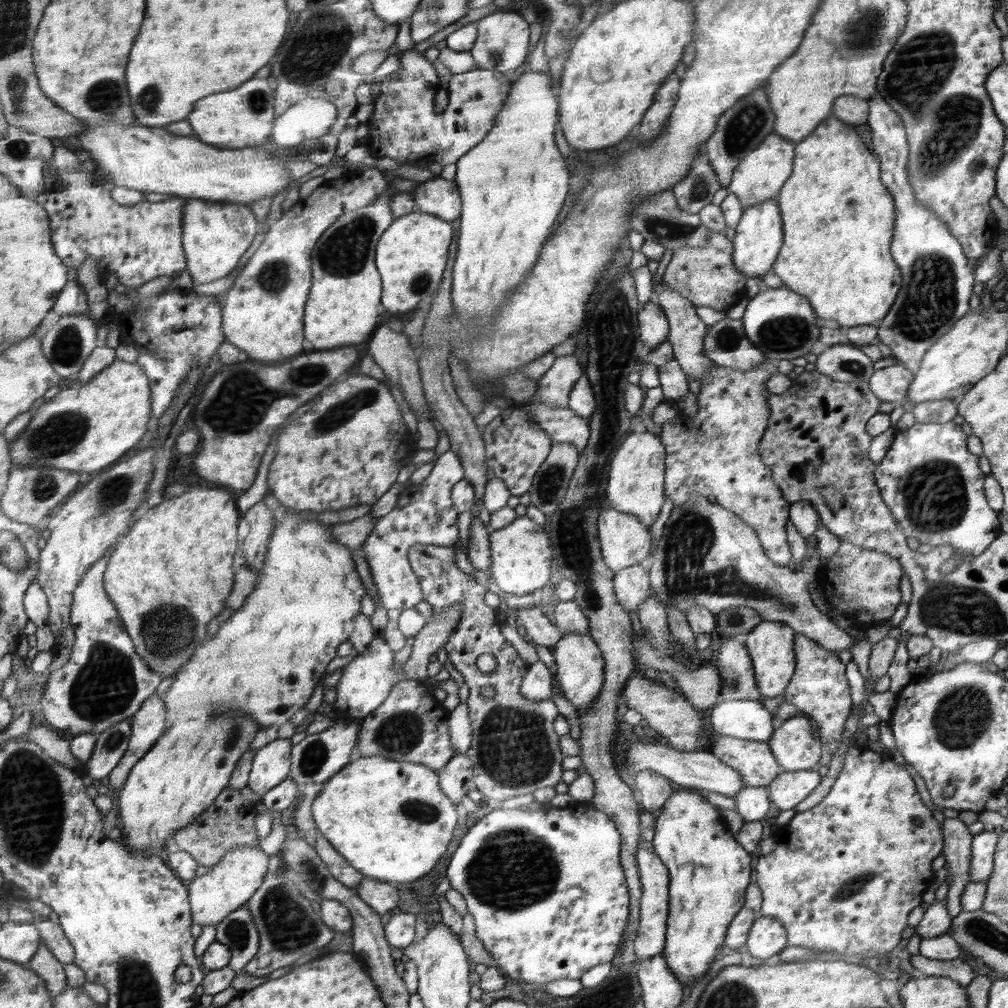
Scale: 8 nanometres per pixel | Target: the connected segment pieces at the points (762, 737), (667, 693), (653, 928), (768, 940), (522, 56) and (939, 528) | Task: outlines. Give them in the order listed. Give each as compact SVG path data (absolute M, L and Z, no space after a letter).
M720 700L711 711L712 730L740 740L767 742L775 732L774 716L757 700Z
M634 676L624 686L623 697L628 709L637 710L653 730L668 739L669 747L679 751L710 751L710 748L706 748L710 742L706 740L702 742L702 726L704 726L702 711L704 709L696 708L683 693L680 695L664 684L652 684L644 676Z
M640 848L637 854L640 879L642 880L641 920L638 928L638 938L635 940L635 954L638 962L647 960L662 953L665 945L667 916L669 911L669 870L652 852Z
M761 915L753 922L746 946L754 958L770 958L786 946L786 931L783 921Z
M496 11L478 22L478 37L474 45L469 50L476 62L476 67L480 69L494 70L508 75L508 70L517 70L518 66L524 64L528 56L528 22L515 12Z
M953 421L945 423L916 423L910 428L898 430L879 467L876 468L878 486L887 508L903 529L907 538L915 538L920 544L932 547L954 548L954 555L943 563L942 572L951 573L966 556L980 556L1002 535L998 514L992 510L984 496L985 474L978 466L978 456L966 450L966 434Z

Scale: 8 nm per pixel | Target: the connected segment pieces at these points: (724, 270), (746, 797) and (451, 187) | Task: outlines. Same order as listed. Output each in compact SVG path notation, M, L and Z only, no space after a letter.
M712 232L703 247L682 247L676 249L666 267L664 284L679 292L696 307L710 306L723 311L738 298L744 290L746 276L735 267L734 244L723 232Z
M746 786L734 797L734 804L746 823L760 821L770 810L768 788Z
M436 176L418 183L410 191L418 211L436 215L448 222L462 214L462 193L455 179Z

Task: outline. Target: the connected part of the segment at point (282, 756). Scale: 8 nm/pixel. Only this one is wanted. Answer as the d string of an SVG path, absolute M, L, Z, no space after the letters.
M277 738L255 753L247 786L259 797L278 786L291 774L290 739Z

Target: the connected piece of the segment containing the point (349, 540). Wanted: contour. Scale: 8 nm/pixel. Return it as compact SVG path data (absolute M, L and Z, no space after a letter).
M368 513L352 522L332 525L332 537L335 537L340 545L350 550L358 550L368 540L368 535L371 534L376 524L378 524L378 519Z

